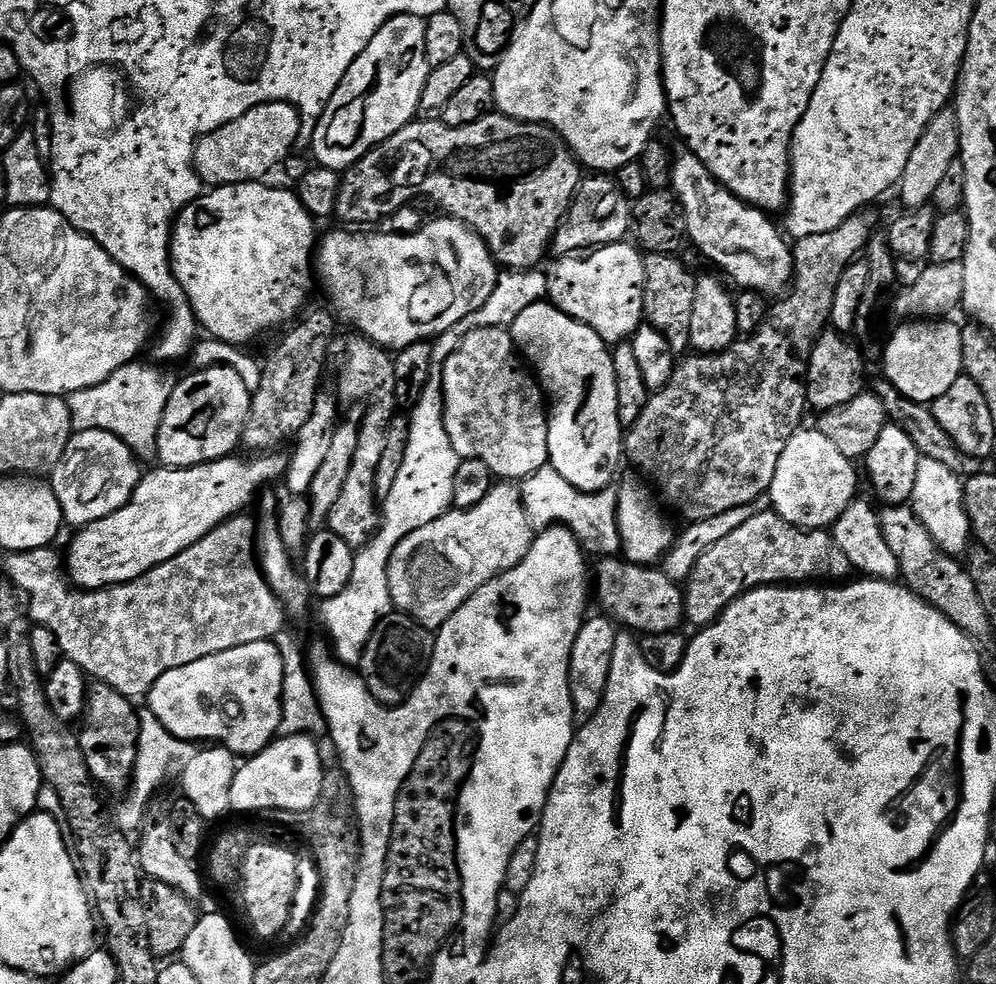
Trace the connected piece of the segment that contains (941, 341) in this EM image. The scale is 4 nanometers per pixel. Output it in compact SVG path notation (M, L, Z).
M937 318L935 320L921 320L919 322L904 322L900 329L888 340L884 348L884 372L887 383L903 394L906 398L917 400L919 404L931 405L933 400L942 398L950 386L964 371L962 362L962 328L958 323L951 324L951 319Z

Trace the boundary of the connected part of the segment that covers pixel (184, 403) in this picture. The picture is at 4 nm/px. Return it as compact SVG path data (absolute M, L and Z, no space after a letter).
M219 367L204 368L175 385L157 434L158 460L161 465L169 468L193 468L199 464L209 464L212 460L223 460L237 451L244 434L244 424L248 421L252 394L246 390L245 383L233 368Z

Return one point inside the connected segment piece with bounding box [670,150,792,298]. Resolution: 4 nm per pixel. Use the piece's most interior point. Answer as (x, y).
(742, 240)

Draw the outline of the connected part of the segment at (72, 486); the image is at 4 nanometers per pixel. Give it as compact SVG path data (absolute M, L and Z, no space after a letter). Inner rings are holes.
M94 429L77 432L68 441L62 458L56 463L56 467L51 469L50 483L62 506L65 525L71 526L73 524L73 529L79 530L114 514L114 510L125 508L141 475L141 465L131 448L128 448L114 434L104 432L102 429Z

